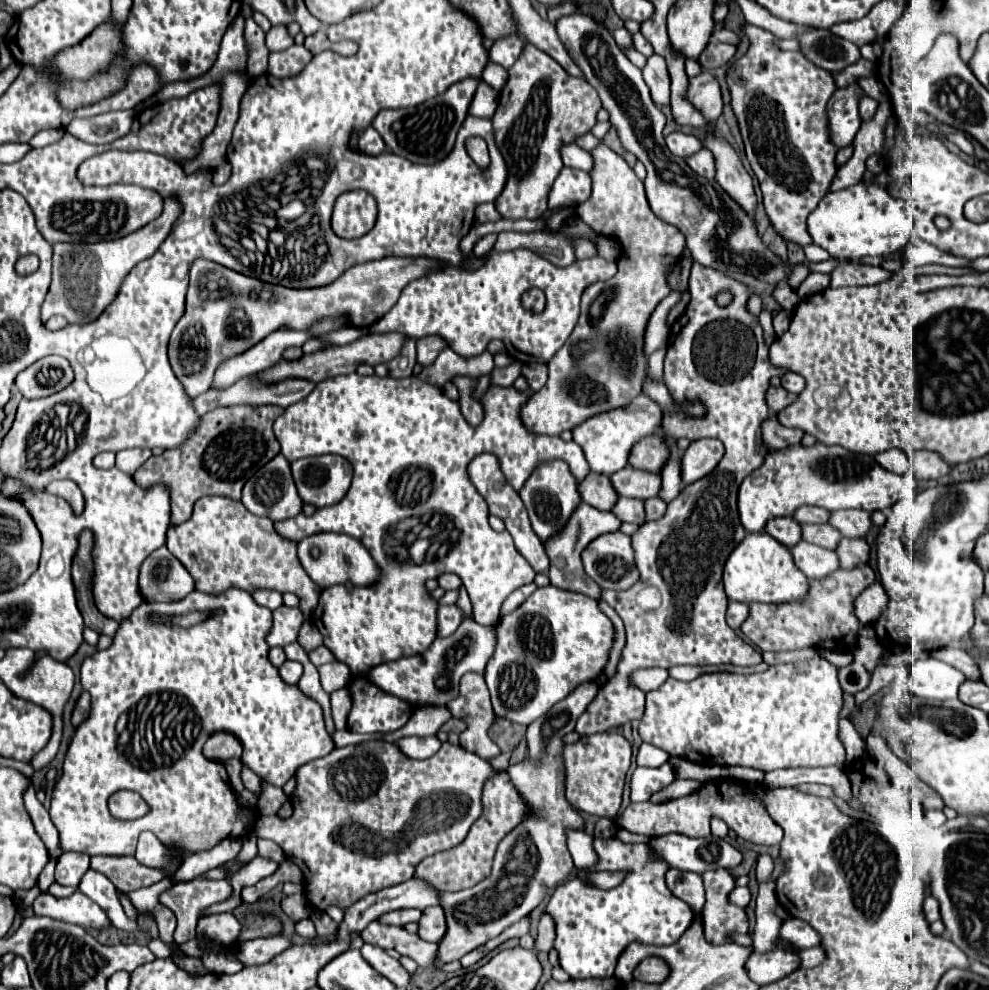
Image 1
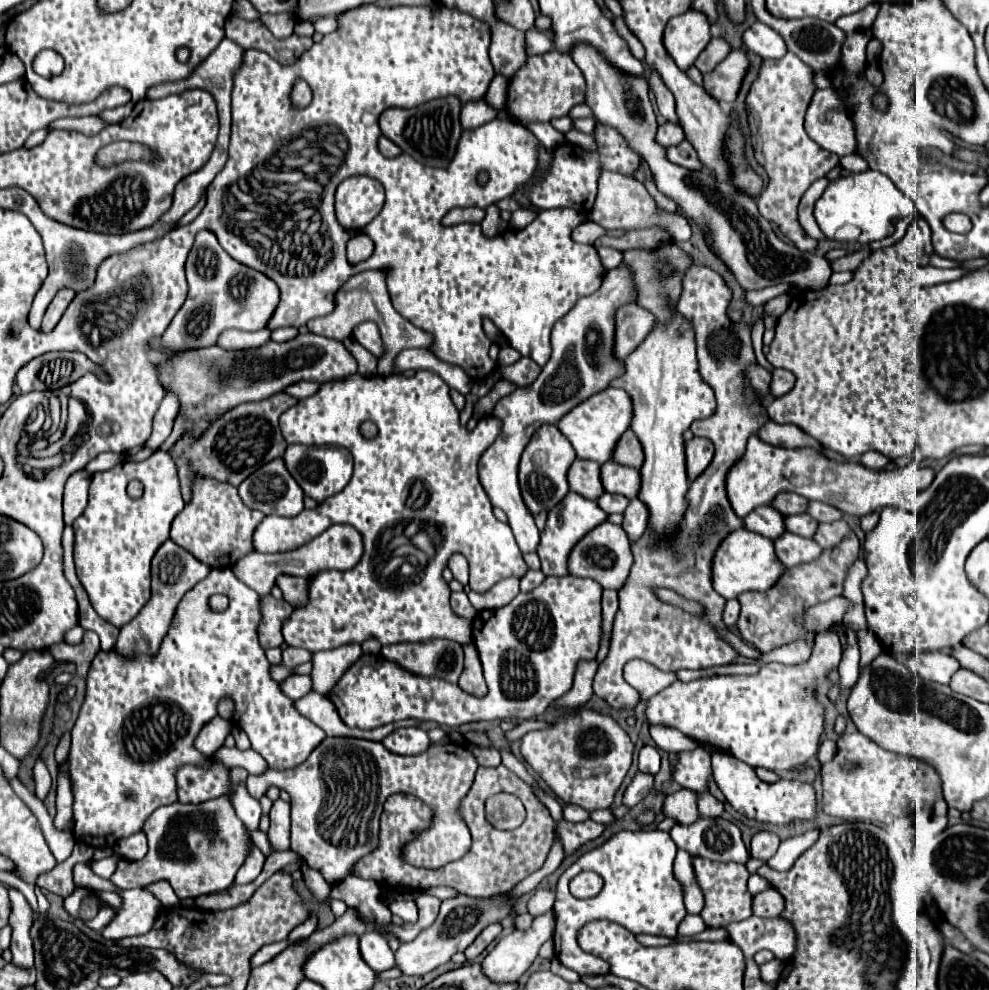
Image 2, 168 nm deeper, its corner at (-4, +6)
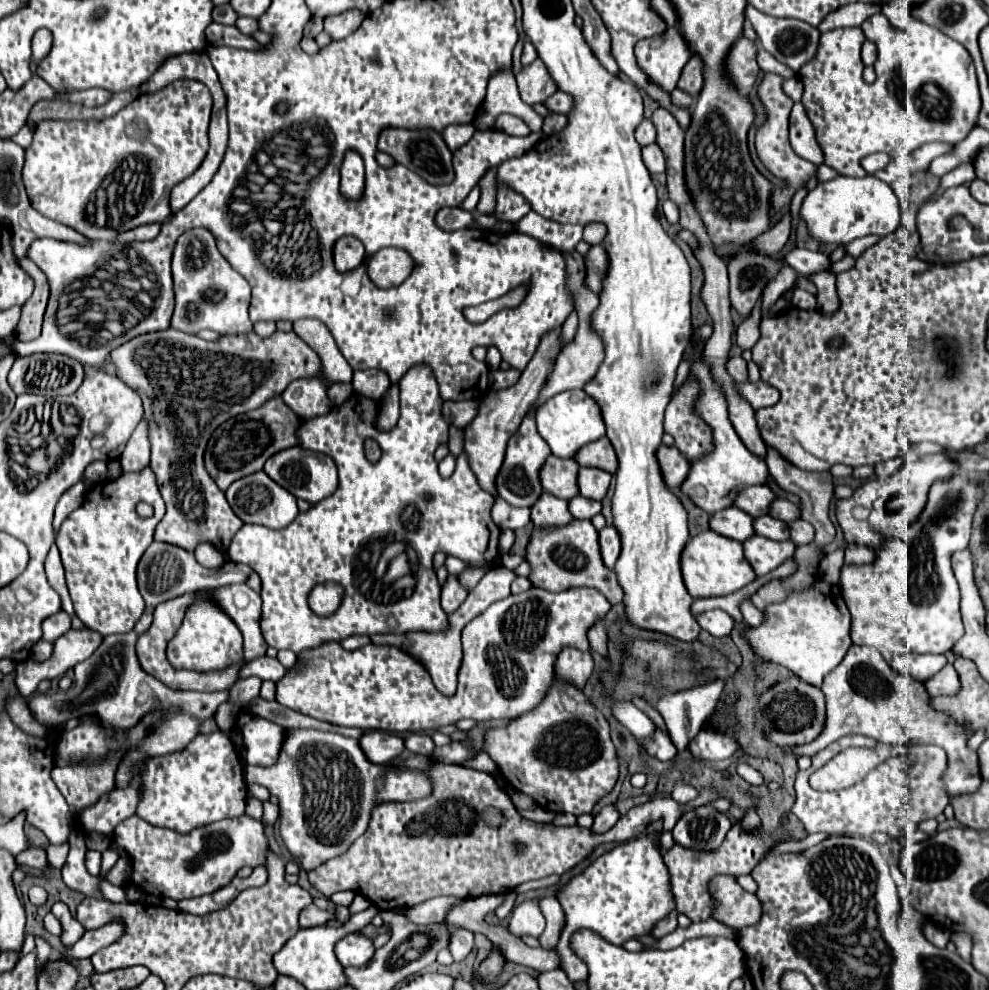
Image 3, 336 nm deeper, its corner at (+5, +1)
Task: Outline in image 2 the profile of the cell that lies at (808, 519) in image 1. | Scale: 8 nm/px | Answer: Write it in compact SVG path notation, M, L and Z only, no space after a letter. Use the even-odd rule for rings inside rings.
M781 492L781 496L775 496L775 500L771 502L771 506L781 512L783 516L789 514L801 514L807 510L807 498L799 496L799 494L791 494L791 492Z

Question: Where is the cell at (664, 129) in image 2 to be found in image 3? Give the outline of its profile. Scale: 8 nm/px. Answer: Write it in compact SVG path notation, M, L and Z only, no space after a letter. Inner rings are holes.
M644 119L642 125L636 129L636 141L638 141L642 147L656 143L656 127L652 125L650 119Z

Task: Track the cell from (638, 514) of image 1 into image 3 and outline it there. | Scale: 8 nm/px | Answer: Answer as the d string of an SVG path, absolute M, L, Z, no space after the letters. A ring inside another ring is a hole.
M582 495L570 499L568 505L570 505L570 513L574 513L576 519L592 519L594 515L602 513L602 503L600 501L586 499Z

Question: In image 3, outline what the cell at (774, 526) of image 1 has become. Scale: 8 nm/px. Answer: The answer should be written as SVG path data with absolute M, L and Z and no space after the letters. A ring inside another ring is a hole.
M738 507L724 509L722 513L714 513L710 519L710 529L738 541L748 541L754 537L754 517L744 513Z

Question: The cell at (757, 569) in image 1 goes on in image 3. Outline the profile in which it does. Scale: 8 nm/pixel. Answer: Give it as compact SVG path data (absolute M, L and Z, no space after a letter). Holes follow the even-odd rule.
M704 531L692 537L682 551L682 577L686 589L694 599L700 597L722 597L730 595L756 579L756 573L748 559L744 557L744 547L740 541L728 539L714 531Z

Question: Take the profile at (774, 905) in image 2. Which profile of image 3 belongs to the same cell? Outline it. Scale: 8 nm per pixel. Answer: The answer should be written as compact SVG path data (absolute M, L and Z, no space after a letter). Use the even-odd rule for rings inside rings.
M716 877L712 881L712 893L716 897L714 919L734 927L744 929L754 925L762 917L762 903L756 895L746 893L736 881L728 883L728 877Z

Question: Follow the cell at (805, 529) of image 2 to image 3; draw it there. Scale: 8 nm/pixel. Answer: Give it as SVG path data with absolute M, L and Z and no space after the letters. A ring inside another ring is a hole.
M770 515L754 519L754 529L756 529L758 535L768 537L768 539L776 539L776 541L786 541L786 539L790 539L790 529L788 529L788 525L786 525L784 521L780 521L780 519L770 517Z

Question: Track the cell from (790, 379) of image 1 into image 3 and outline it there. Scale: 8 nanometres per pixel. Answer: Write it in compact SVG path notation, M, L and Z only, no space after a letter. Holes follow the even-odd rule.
M756 381L756 383L738 383L738 391L742 393L742 397L754 407L754 409L762 409L762 407L770 407L780 399L780 393L776 387L766 385L766 381Z

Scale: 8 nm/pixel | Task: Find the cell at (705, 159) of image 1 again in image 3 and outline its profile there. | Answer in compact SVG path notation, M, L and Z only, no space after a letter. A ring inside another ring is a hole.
M658 145L642 147L642 157L644 157L644 165L648 167L648 171L652 175L666 171L666 157L664 157L664 153L662 153L662 149Z

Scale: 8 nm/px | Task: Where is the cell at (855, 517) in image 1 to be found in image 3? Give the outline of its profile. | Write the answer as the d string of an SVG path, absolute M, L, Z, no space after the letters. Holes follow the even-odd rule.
M778 499L774 501L774 507L770 507L770 517L778 517L786 523L800 519L800 507L790 503L788 499Z

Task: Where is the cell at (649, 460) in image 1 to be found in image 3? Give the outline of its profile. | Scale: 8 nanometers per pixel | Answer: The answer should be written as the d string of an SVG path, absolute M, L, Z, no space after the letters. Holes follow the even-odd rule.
M602 437L602 439L582 447L578 451L576 461L582 467L598 467L598 469L604 469L608 473L618 471L618 457L616 457L616 451L614 451L612 443L608 441L608 437Z

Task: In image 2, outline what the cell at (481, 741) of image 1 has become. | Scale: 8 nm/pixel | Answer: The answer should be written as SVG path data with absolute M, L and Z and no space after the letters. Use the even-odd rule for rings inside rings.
M473 642L465 644L463 646L463 652L465 652L465 668L463 668L463 674L459 678L459 686L465 690L465 692L471 692L475 696L483 696L487 692L487 684L483 680L483 672L481 672L481 662L479 662L479 656L477 656L477 648Z

